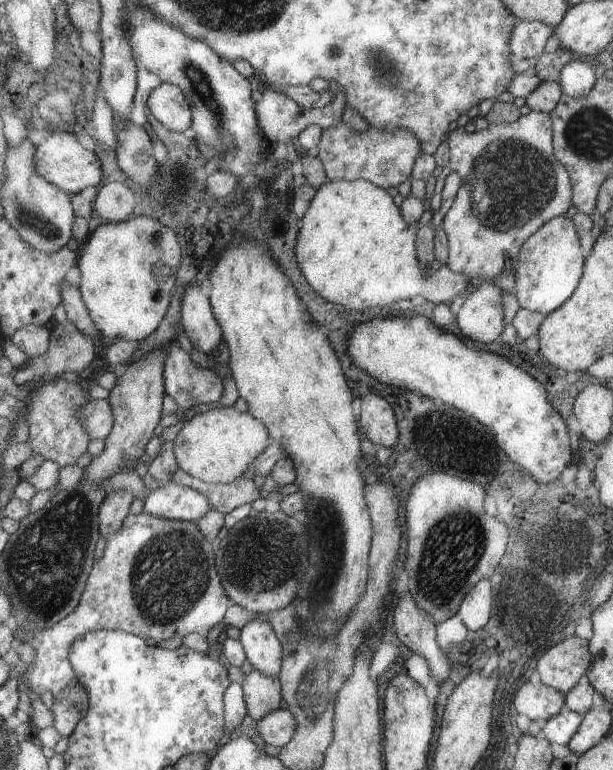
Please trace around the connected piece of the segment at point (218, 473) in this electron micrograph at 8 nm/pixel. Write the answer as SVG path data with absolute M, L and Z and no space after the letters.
M239 404L231 408L213 408L187 420L175 438L175 454L181 470L191 476L209 484L233 484L249 472L253 460L257 460L271 444L273 440L265 422Z

